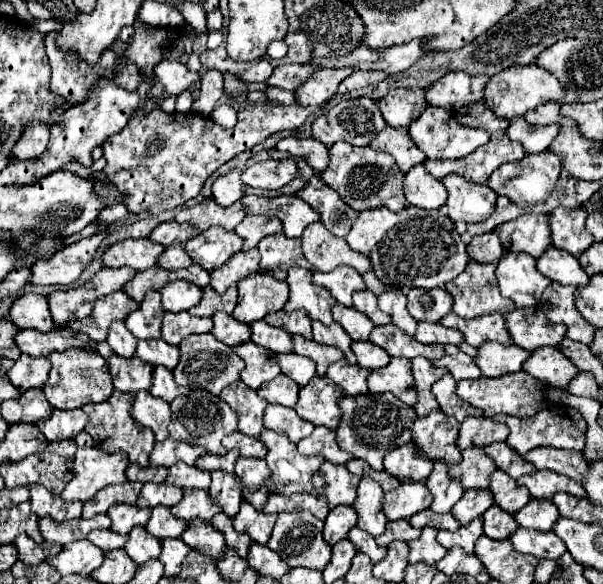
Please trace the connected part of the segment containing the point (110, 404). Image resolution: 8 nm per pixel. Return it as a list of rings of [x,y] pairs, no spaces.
[[[113,391],[107,401],[85,405],[83,411],[89,415],[89,423],[87,423],[85,431],[93,437],[95,447],[99,447],[101,451],[107,451],[107,453],[125,451],[129,455],[131,463],[139,463],[141,467],[147,467],[149,465],[149,455],[153,451],[153,445],[155,445],[155,435],[149,427],[143,427],[143,425],[135,423],[135,419],[129,413],[131,401],[133,401],[131,393]]]

